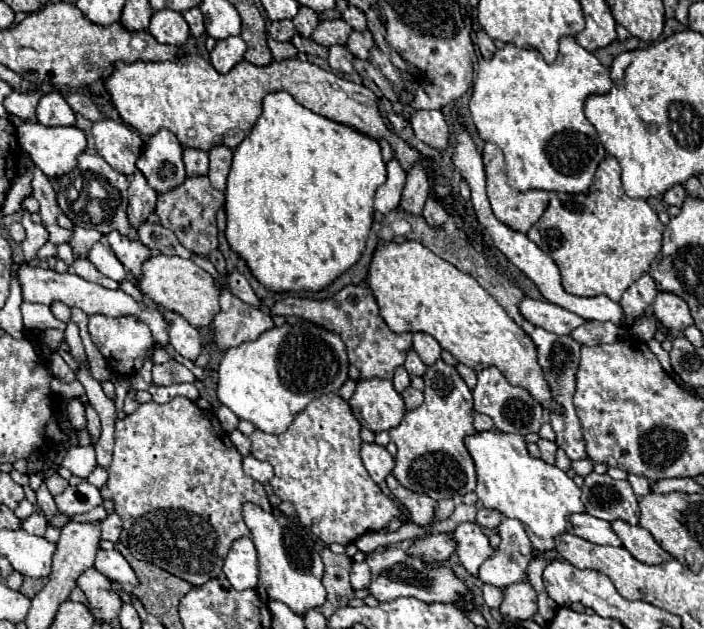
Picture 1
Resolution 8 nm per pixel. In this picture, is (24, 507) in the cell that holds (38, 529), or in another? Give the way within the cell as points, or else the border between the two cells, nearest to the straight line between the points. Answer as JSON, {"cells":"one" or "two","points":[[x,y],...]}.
{"cells":"two","points":[[22,521],[32,516],[32,514],[44,515]]}

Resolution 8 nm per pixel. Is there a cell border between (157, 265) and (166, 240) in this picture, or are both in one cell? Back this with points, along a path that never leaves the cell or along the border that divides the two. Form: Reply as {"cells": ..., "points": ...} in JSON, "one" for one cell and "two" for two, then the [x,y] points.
{"cells":"two","points":[[161,253],[192,260],[202,270],[209,272],[220,285]]}

